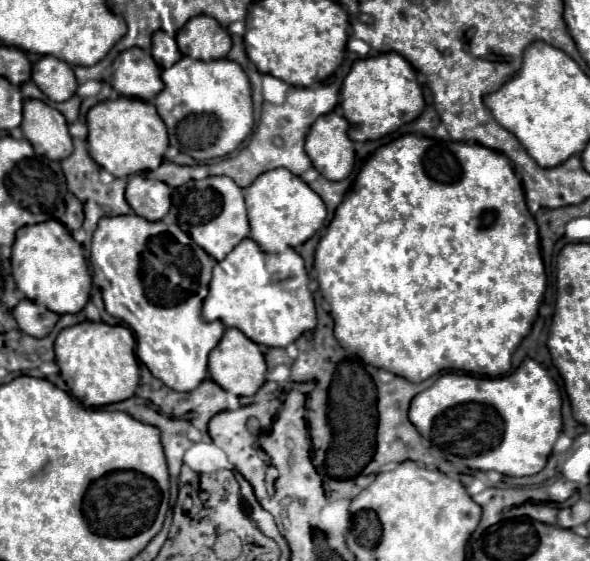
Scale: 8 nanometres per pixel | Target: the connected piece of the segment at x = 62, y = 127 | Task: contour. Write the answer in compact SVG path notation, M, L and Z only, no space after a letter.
M25 100L21 130L39 156L63 160L73 152L73 142L63 114L43 100Z

